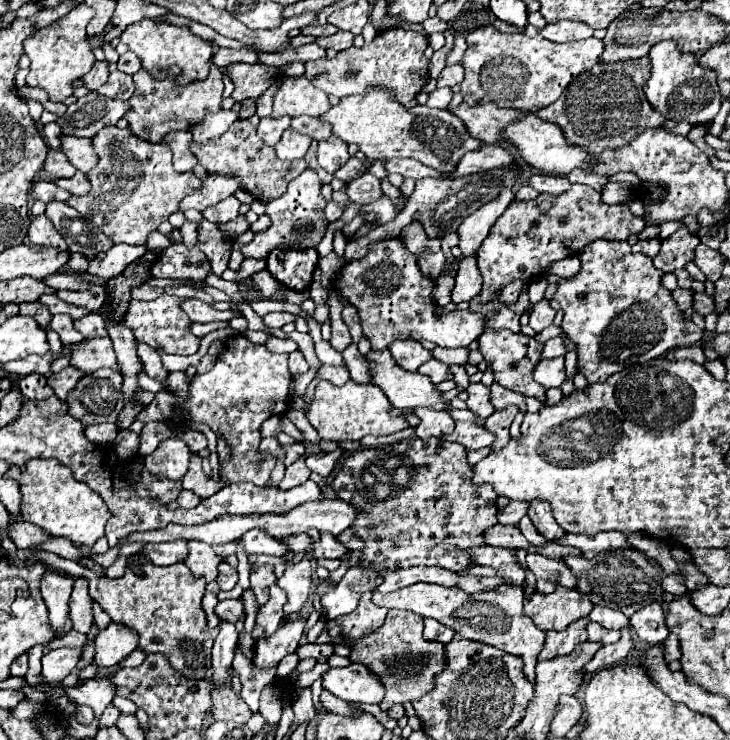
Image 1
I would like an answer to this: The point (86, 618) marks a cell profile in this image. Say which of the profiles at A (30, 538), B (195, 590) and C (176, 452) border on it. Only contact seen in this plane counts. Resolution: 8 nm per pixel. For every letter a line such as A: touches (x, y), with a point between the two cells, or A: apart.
A: apart
B: touches (87, 584)
C: apart

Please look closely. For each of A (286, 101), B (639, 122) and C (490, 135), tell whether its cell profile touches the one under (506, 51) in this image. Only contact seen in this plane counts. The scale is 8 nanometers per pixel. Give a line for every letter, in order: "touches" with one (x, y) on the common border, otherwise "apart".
A: apart
B: touches (567, 85)
C: touches (495, 104)

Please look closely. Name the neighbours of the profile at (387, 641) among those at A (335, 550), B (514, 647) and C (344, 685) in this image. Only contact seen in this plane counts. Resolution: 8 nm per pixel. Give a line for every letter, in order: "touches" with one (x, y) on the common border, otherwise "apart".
A: apart
B: touches (406, 610)
C: touches (376, 675)

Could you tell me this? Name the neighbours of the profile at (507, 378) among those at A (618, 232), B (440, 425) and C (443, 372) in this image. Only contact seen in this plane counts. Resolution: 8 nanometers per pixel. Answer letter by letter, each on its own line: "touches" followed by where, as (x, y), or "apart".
A: touches (503, 329)
B: apart
C: apart

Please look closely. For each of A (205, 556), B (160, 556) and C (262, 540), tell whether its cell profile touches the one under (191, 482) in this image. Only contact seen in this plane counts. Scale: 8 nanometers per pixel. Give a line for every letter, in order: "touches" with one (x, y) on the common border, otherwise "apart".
A: apart
B: apart
C: apart

